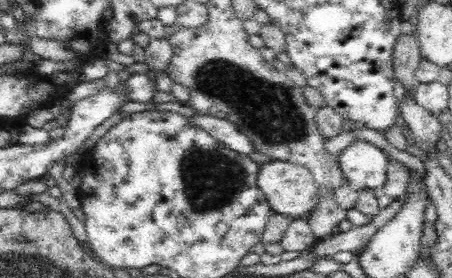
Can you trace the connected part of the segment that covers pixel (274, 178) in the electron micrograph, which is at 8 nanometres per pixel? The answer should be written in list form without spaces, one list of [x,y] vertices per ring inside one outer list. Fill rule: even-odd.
[[[271,160],[259,168],[257,182],[273,212],[292,219],[303,218],[320,202],[313,176],[304,166],[286,161]]]

